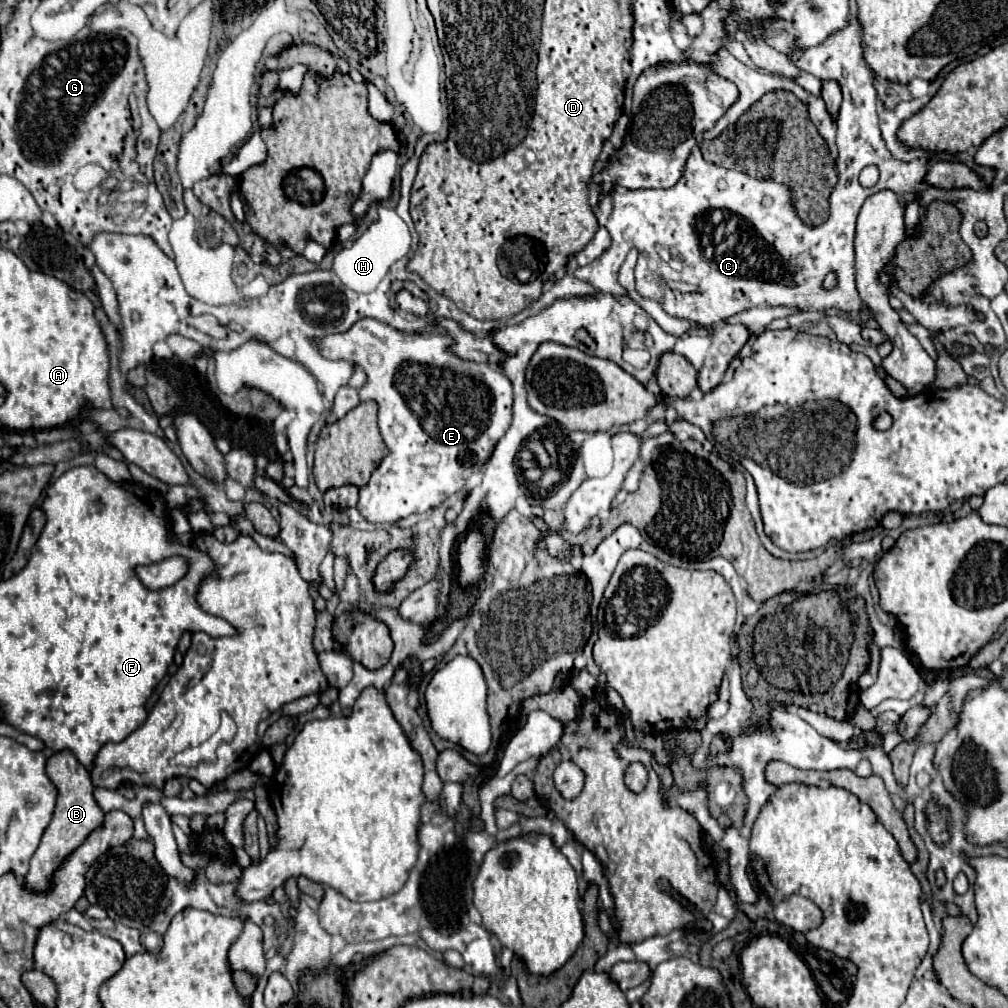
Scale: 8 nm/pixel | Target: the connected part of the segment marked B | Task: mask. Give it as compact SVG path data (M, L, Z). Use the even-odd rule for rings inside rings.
M62 751L62 753L56 753L54 757L50 757L46 763L46 773L58 789L58 801L56 801L52 821L44 831L42 843L30 861L30 871L24 877L24 885L28 889L36 889L36 891L48 889L50 879L52 879L54 871L60 867L60 863L104 821L104 811L98 807L98 803L92 795L94 785L90 781L90 773L84 765L78 763L78 759L70 751Z

